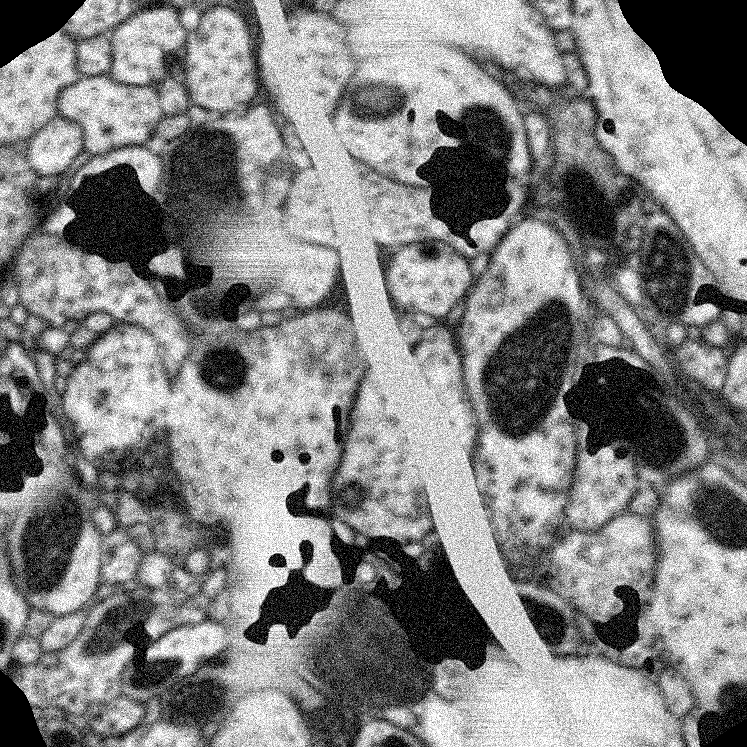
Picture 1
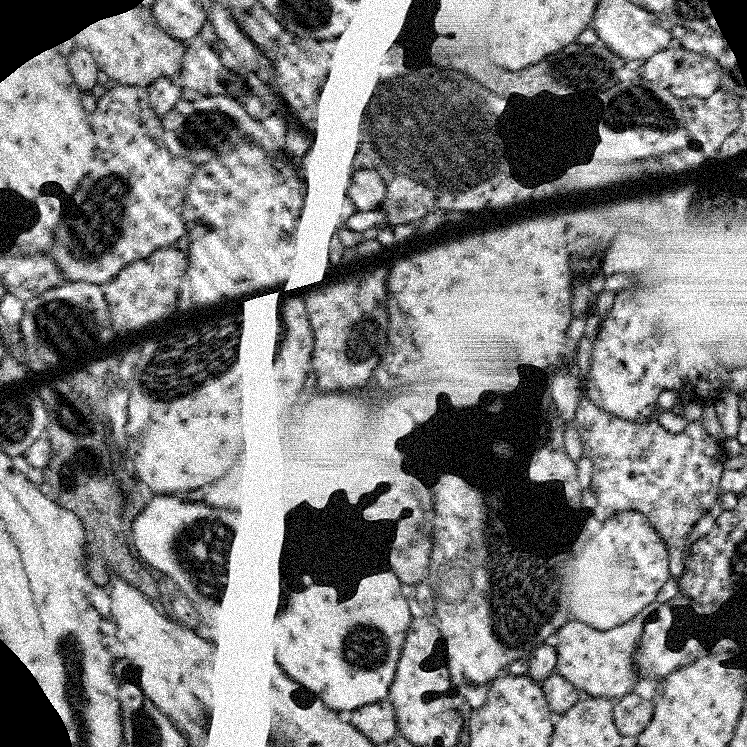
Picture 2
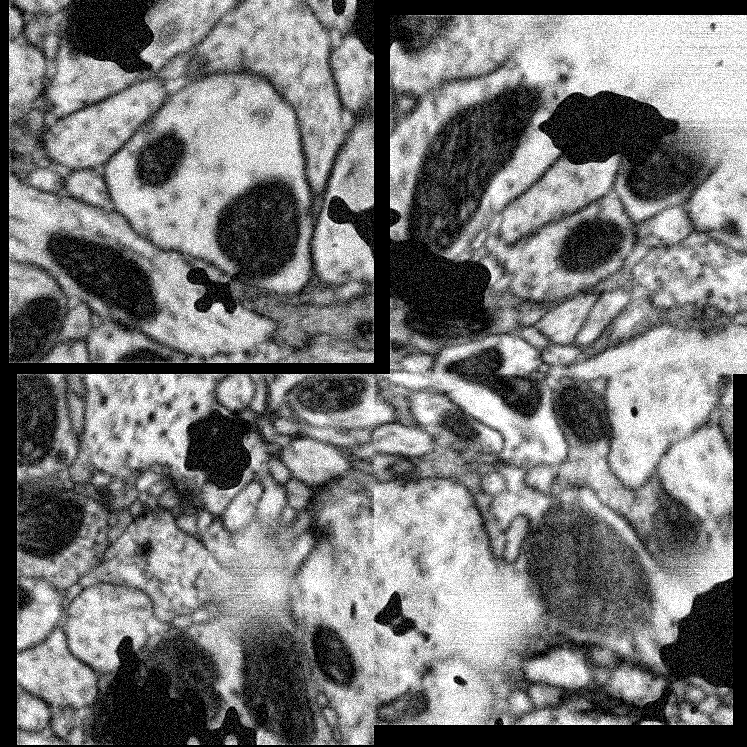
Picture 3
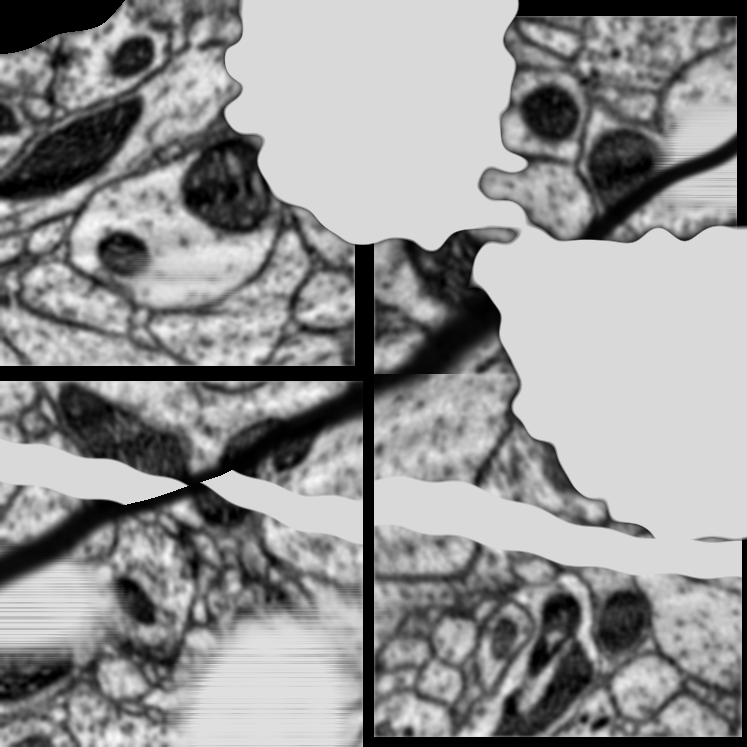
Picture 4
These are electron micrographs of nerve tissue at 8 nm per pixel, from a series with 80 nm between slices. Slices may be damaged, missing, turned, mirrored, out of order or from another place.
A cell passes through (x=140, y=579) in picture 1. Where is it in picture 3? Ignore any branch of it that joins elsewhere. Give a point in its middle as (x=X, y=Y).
(x=392, y=440)

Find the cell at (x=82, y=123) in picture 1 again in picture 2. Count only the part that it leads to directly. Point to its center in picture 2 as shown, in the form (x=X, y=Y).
(x=603, y=663)

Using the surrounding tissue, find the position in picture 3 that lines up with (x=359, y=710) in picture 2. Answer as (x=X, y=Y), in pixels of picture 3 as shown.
(x=103, y=194)

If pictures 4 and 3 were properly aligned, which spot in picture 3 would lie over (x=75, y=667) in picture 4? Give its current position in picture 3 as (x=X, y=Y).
(x=78, y=513)

